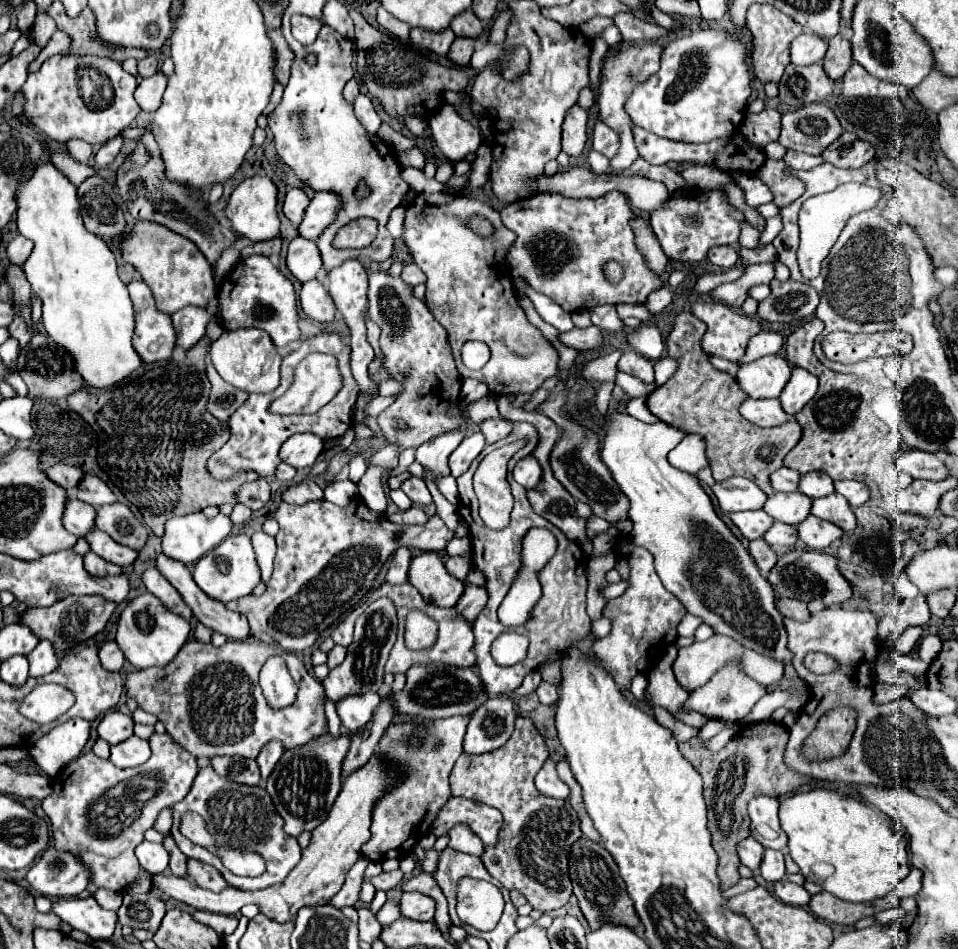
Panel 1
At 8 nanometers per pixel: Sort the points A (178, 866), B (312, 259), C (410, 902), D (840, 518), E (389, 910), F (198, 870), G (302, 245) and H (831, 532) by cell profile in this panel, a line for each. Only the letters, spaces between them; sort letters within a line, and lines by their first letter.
A
B G
C
D
E
F
H

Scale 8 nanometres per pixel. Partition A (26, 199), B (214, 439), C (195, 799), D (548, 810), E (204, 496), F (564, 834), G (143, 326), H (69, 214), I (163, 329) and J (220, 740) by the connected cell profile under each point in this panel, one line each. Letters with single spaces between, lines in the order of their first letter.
A H
B E
C
D F
G I
J

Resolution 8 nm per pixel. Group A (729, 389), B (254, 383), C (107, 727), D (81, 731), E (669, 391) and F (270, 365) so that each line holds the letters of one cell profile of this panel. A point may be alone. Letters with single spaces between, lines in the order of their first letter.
A E
B F
C
D

